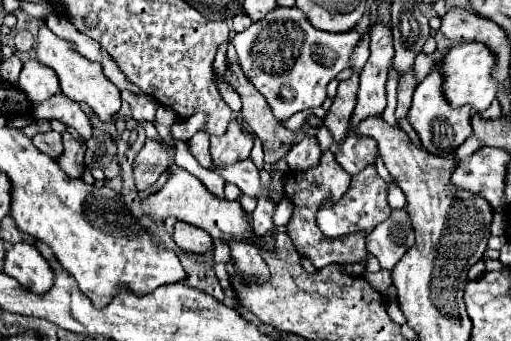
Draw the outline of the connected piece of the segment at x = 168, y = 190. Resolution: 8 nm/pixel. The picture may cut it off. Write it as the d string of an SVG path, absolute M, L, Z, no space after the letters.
M175 162L169 164L169 170L171 170L171 178L167 180L167 184L159 192L155 192L155 194L141 200L143 212L149 220L159 224L159 222L165 222L167 218L175 218L175 220L187 222L191 226L203 228L211 238L219 238L219 240L225 240L225 242L229 242L231 238L251 240L259 246L273 248L273 234L267 232L265 236L255 236L255 232L253 232L251 224L247 222L245 212L243 212L243 208L237 200L229 202L229 200L213 198L213 194L203 186L203 182L199 178L195 178L187 170L179 168Z

